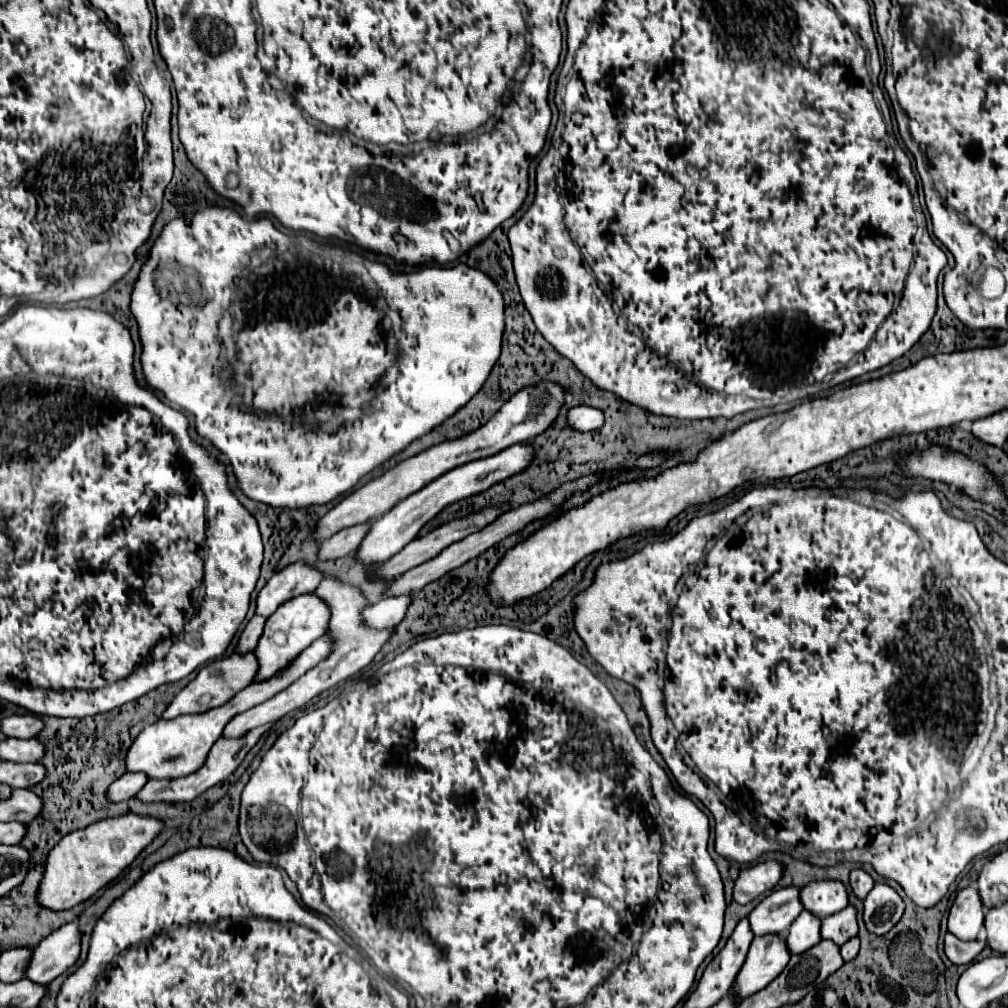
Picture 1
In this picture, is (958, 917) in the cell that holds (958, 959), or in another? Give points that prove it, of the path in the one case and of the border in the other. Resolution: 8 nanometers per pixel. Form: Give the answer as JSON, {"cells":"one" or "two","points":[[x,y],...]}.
{"cells":"two","points":[[949,932],[953,933],[953,935],[956,935],[957,937],[960,937],[963,941],[972,941],[977,939]]}

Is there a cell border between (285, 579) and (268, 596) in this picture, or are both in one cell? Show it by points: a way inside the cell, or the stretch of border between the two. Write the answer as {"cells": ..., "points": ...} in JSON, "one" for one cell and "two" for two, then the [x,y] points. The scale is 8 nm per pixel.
{"cells":"one","points":[[280,591]]}

